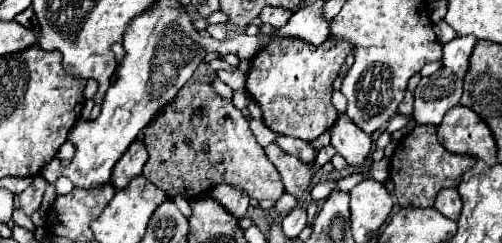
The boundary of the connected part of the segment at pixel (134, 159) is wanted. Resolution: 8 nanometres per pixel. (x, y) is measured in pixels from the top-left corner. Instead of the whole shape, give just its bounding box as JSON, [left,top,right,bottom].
[112,140,148,190]

